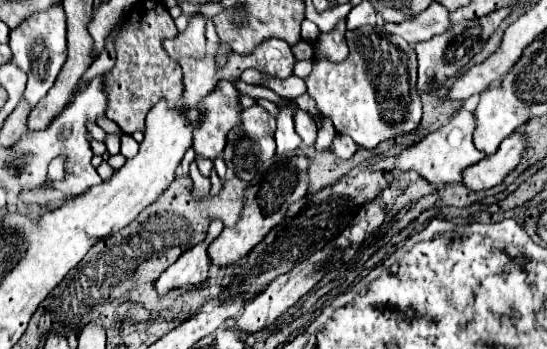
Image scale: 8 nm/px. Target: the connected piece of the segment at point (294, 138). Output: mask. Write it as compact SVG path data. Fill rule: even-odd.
M281 108L281 114L277 116L277 130L275 130L275 140L277 140L277 156L283 158L291 152L295 152L301 144L301 138L297 136L293 128L293 112L291 108Z

